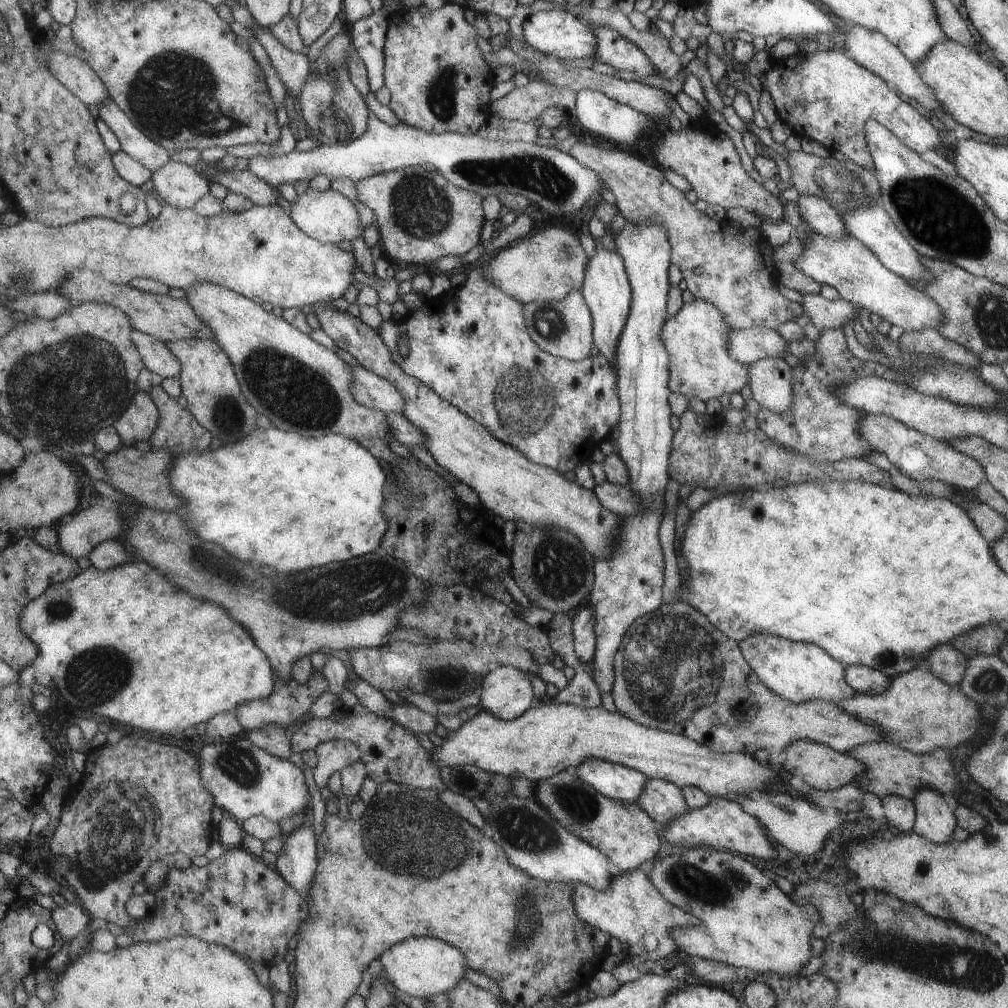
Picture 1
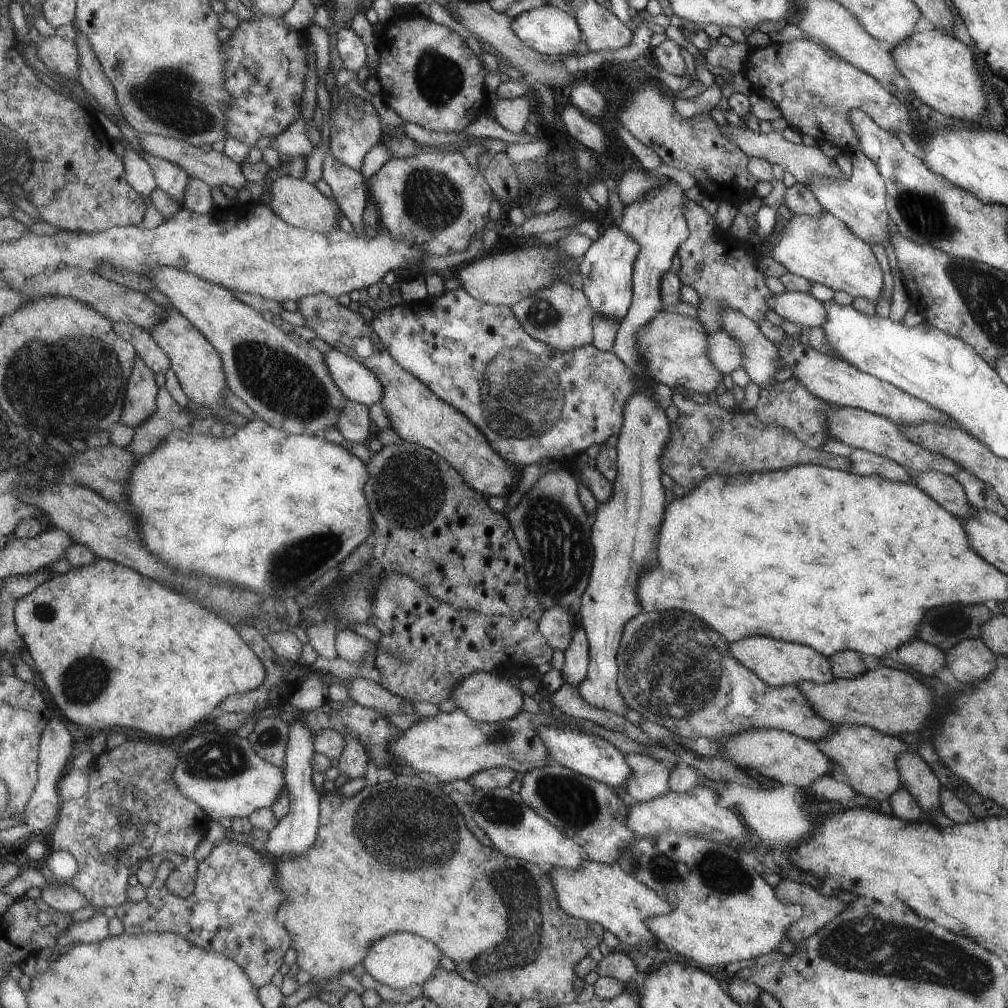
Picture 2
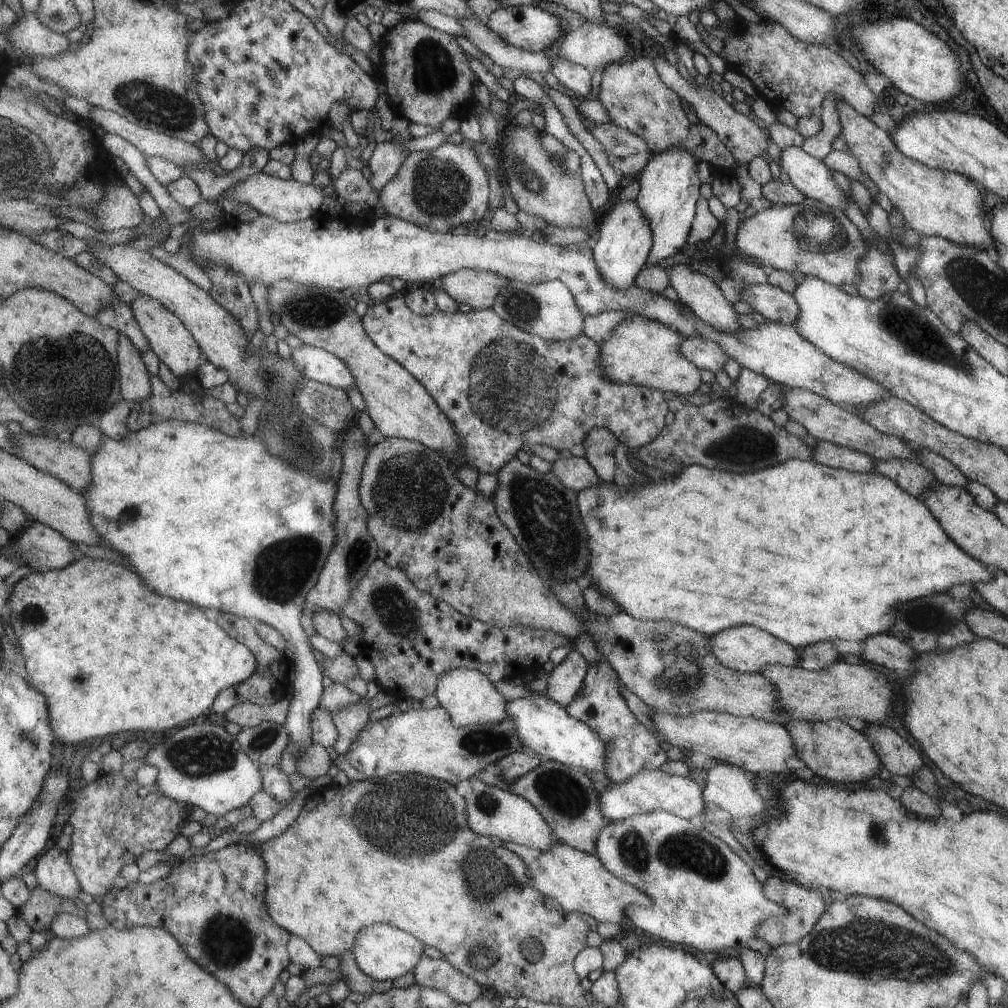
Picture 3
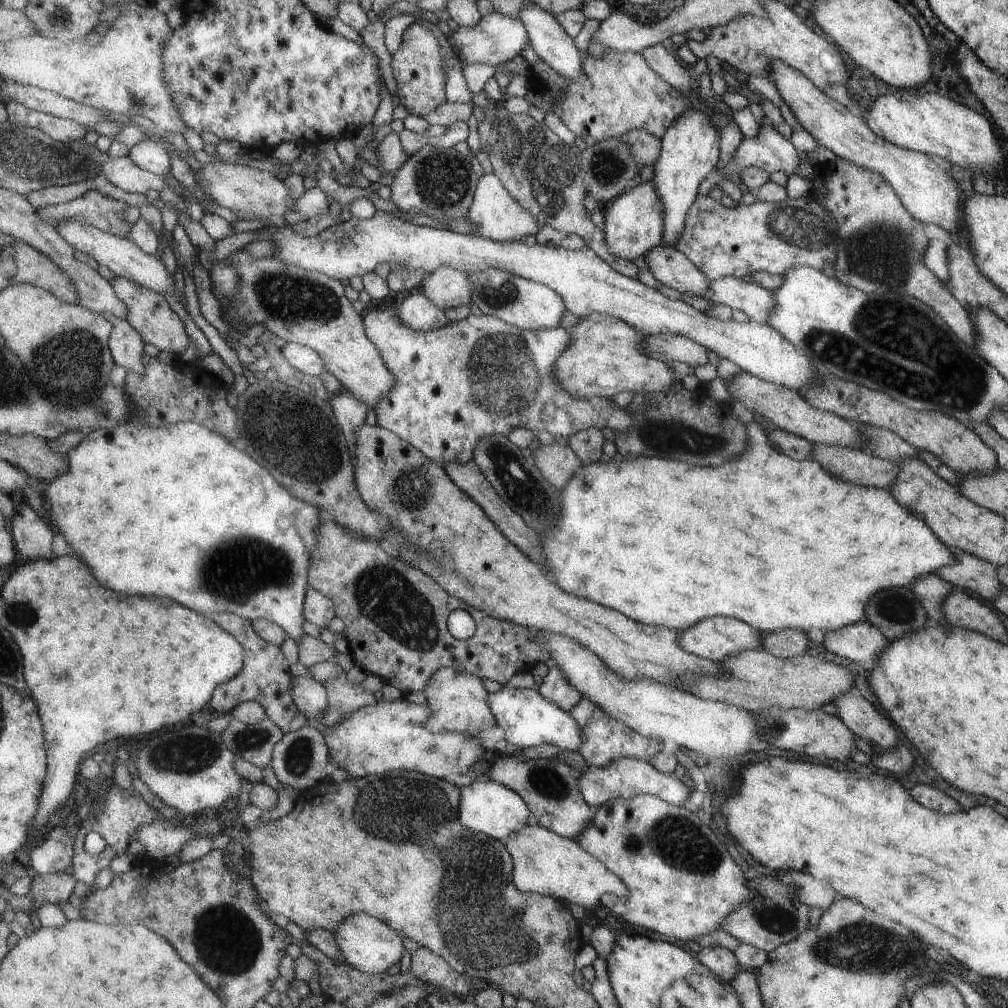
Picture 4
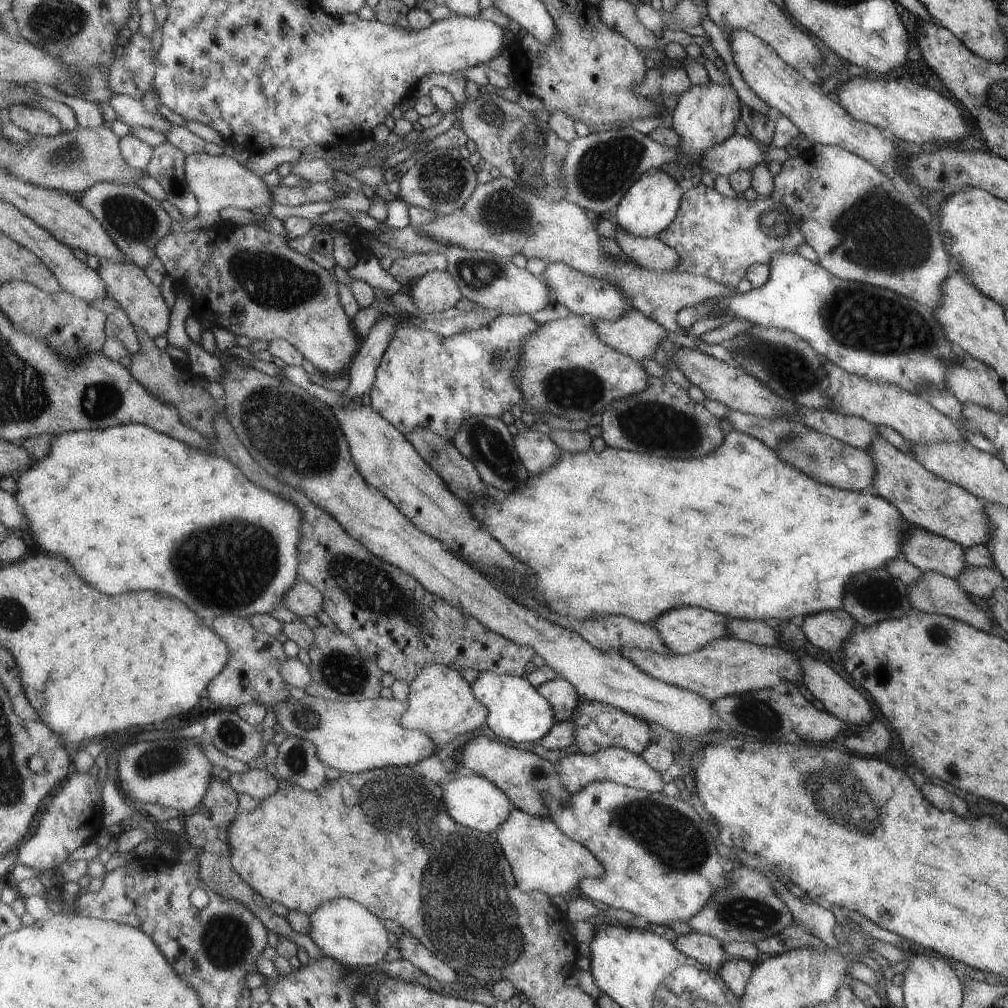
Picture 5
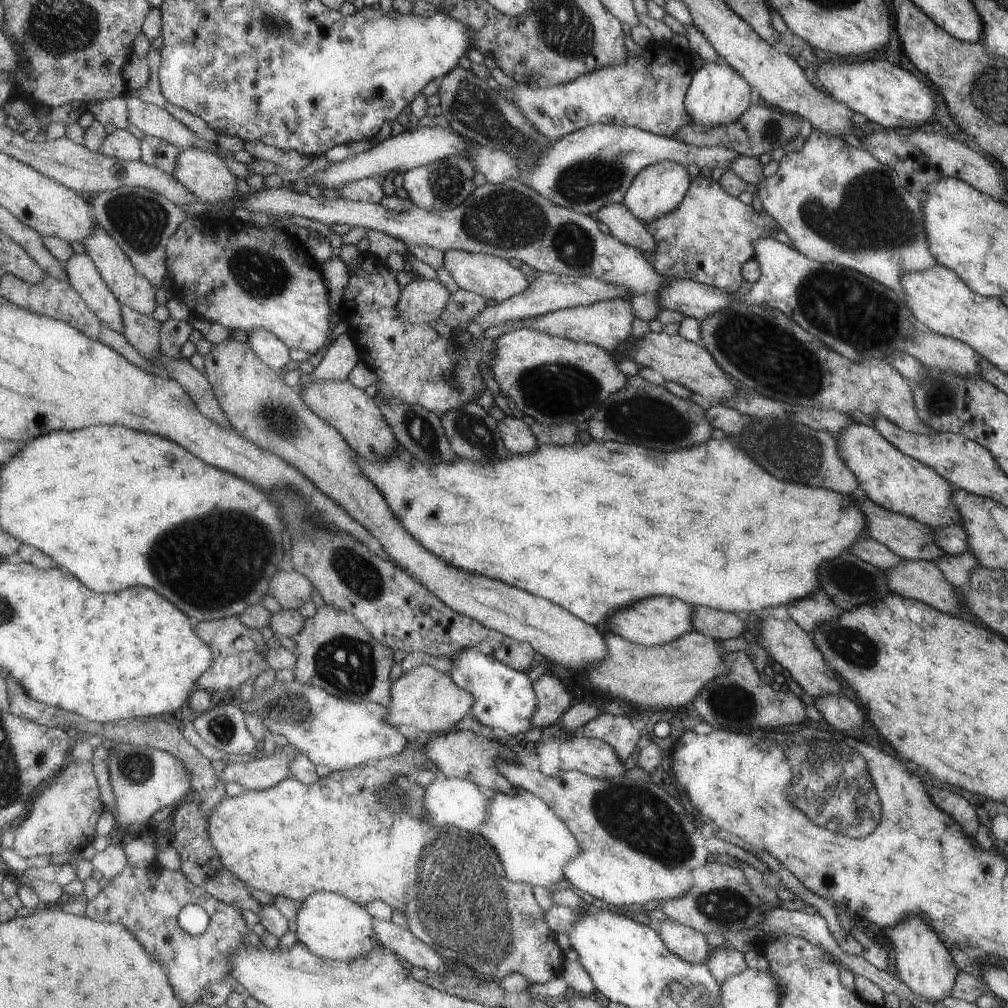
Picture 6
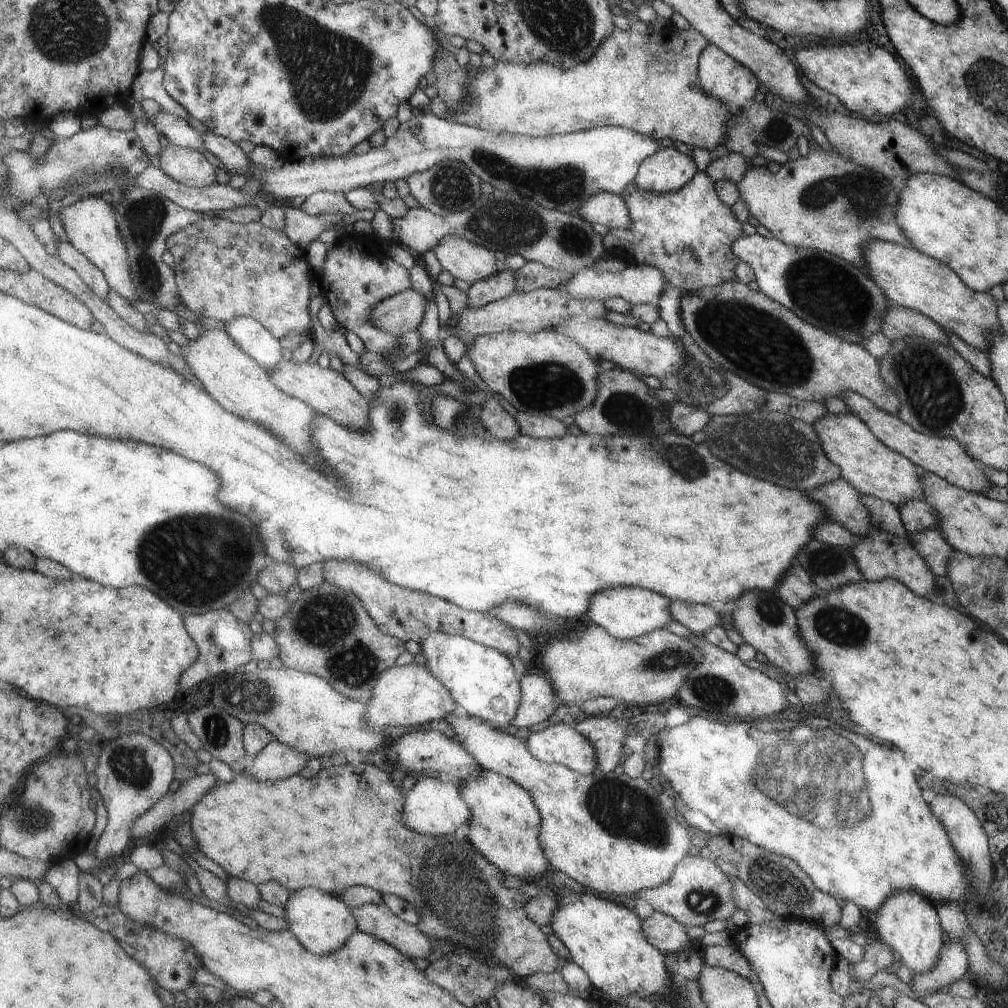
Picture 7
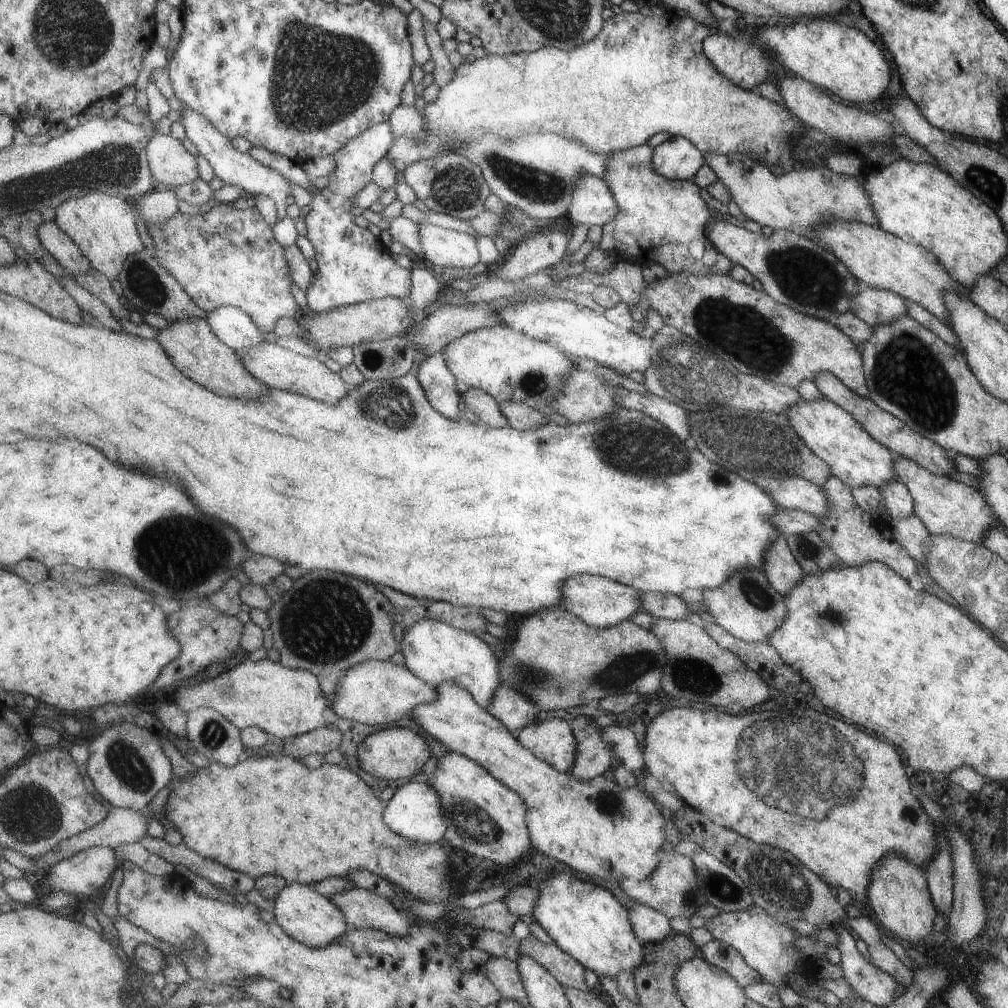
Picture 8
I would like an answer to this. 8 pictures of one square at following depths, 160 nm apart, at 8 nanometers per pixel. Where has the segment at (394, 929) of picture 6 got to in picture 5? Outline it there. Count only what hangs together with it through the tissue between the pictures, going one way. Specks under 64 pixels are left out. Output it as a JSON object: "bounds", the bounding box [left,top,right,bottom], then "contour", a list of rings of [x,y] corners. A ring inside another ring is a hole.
{"bounds":[398,936,457,984],"contour":[[[402,936],[398,940],[398,948],[402,959],[415,964],[417,968],[429,974],[432,978],[438,979],[443,983],[457,984],[457,971],[455,971],[443,959],[439,959],[435,954],[432,954],[423,943],[417,938]]]}

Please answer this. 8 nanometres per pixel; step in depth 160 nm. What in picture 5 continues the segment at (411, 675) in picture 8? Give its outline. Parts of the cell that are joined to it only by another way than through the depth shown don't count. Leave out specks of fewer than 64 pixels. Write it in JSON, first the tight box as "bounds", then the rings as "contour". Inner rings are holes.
{"bounds":[403,665,489,734],"contour":[[[445,665],[427,666],[409,685],[409,710],[405,712],[403,726],[427,734],[450,732],[465,734],[486,724],[489,708],[473,692],[472,683],[460,671]]]}

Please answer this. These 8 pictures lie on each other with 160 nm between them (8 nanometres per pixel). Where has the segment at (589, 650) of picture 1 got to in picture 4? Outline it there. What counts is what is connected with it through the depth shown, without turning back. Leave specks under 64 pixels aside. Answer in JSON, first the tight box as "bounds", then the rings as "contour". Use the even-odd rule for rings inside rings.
{"bounds":[538,666,583,711],"contour":[[[557,666],[548,670],[547,675],[542,678],[538,691],[562,711],[568,711],[583,697],[576,688],[569,684],[563,671]]]}

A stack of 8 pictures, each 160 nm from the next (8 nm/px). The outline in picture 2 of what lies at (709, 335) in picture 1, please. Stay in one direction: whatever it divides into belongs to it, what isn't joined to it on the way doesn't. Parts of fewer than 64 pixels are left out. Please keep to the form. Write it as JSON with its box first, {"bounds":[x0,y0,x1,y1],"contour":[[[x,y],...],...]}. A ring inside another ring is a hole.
{"bounds":[637,311,722,395],"contour":[[[661,311],[639,330],[637,344],[655,384],[683,386],[687,392],[707,395],[721,381],[722,374],[707,356],[707,333],[695,318]]]}

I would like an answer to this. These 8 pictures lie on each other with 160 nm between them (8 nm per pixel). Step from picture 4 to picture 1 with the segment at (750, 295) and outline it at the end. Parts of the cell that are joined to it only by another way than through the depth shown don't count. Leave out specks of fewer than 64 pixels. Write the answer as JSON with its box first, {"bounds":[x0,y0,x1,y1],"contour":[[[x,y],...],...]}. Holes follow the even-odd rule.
{"bounds":[800,295,860,330],"contour":[[[802,295],[800,305],[803,315],[809,318],[819,330],[839,328],[847,320],[856,320],[860,306],[845,299],[827,300],[817,295]]]}

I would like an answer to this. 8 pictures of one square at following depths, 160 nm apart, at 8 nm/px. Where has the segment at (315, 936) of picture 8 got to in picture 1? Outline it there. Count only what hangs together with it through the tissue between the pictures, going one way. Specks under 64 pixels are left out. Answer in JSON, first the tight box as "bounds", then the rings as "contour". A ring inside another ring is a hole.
{"bounds":[379,938,468,1000],"contour":[[[409,938],[385,950],[379,959],[387,974],[389,987],[425,1000],[454,990],[455,985],[464,980],[465,969],[468,968],[465,955],[458,948],[437,938]]]}

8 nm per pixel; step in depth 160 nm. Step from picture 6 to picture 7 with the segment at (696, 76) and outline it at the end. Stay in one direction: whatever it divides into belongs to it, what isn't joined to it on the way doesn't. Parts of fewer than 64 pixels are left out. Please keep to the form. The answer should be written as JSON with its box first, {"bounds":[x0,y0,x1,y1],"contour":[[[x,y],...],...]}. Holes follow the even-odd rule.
{"bounds":[699,45,752,114],"contour":[[[702,45],[699,83],[709,98],[725,105],[731,114],[752,102],[752,72],[715,45]]]}

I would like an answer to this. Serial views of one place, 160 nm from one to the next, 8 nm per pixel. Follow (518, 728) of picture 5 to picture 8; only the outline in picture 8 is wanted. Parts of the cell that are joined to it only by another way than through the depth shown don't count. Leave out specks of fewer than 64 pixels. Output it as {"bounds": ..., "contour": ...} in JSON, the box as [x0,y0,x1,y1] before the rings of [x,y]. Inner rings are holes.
{"bounds":[402,620,501,710],"contour":[[[424,620],[413,630],[404,632],[402,650],[406,666],[409,666],[419,678],[439,688],[442,682],[455,682],[465,688],[485,710],[493,706],[495,694],[501,688],[501,660],[479,636],[465,630],[457,630],[447,622]]]}

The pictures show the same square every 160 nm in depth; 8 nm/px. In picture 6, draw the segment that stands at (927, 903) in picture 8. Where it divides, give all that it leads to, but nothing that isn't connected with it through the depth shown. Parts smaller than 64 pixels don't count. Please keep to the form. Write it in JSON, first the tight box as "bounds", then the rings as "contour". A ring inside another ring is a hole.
{"bounds":[884,918,957,1002],"contour":[[[905,918],[897,922],[897,926],[884,928],[885,935],[893,943],[895,949],[895,967],[900,982],[903,982],[909,992],[927,1000],[941,1002],[949,997],[949,990],[957,975],[953,960],[947,947],[937,938],[937,934],[921,920],[921,918]]]}

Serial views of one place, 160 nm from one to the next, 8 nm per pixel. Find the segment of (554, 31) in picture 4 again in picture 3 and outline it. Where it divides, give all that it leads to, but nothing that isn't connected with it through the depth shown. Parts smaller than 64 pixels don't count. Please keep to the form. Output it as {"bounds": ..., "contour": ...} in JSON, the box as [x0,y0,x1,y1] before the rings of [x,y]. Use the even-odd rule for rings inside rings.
{"bounds":[543,43,592,97],"contour":[[[557,43],[549,45],[543,52],[552,61],[550,72],[558,79],[558,82],[565,88],[573,91],[576,97],[587,96],[589,94],[589,85],[592,72],[588,71],[584,66],[576,65],[573,61],[567,60],[565,57],[558,59]]]}

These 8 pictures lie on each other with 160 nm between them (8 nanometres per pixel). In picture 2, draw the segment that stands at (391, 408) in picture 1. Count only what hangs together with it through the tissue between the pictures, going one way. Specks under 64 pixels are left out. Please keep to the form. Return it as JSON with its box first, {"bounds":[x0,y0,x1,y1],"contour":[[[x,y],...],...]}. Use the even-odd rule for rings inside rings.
{"bounds":[326,348,384,408],"contour":[[[335,348],[326,354],[326,362],[333,380],[347,399],[369,408],[382,402],[384,384],[369,367]]]}

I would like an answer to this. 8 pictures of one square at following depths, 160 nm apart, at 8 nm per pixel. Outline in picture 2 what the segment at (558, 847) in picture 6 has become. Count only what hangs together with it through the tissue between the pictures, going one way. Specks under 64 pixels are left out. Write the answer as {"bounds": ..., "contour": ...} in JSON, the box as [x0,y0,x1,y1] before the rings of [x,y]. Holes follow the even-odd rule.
{"bounds":[544,859,674,948],"contour":[[[586,859],[580,869],[544,869],[551,878],[557,902],[565,914],[604,926],[627,946],[639,948],[653,945],[655,940],[645,920],[668,913],[674,907],[671,902],[661,899],[656,891],[626,873],[617,863],[605,864]]]}

